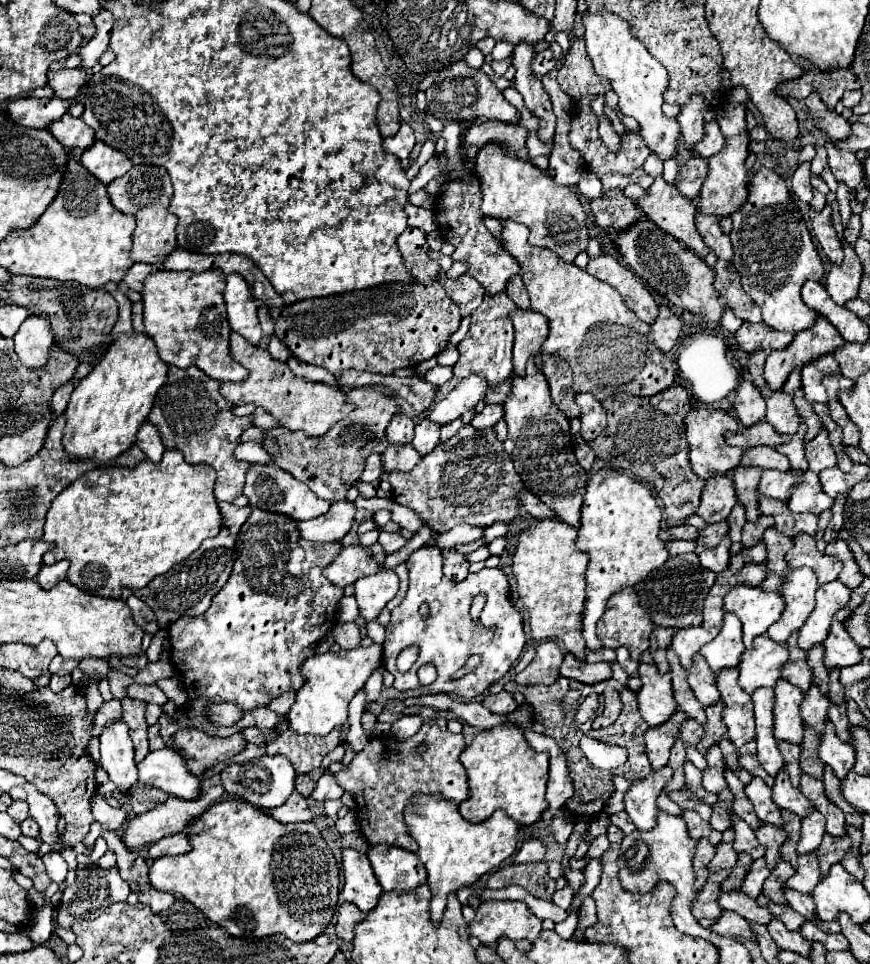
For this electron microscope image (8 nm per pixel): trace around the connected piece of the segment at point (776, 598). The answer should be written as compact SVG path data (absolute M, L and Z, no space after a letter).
M738 583L724 595L724 609L740 617L742 639L744 645L750 647L752 639L756 635L766 633L770 623L774 623L780 617L784 601L780 599L780 593L768 593L760 587Z

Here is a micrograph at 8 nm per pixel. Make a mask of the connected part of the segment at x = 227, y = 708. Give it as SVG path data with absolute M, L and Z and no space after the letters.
M232 703L210 707L210 721L214 721L216 725L232 725L240 717L242 717L242 711Z

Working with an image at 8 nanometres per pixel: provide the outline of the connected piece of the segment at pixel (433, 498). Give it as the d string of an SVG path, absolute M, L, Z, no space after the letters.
M464 425L448 443L440 443L424 455L412 471L392 471L388 481L394 491L394 501L420 513L436 533L450 531L460 523L490 527L498 521L512 521L520 505L516 491L524 487L496 431L492 427L476 431L470 425Z

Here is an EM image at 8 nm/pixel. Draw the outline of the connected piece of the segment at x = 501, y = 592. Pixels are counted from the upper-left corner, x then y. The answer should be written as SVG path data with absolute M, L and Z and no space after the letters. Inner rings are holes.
M422 547L414 551L408 559L410 585L402 603L392 611L392 619L386 625L386 641L384 641L384 667L394 675L394 687L398 691L420 691L420 693L454 693L458 697L476 697L484 693L492 683L500 681L502 675L516 663L520 651L524 647L524 625L522 615L510 603L508 597L508 579L500 569L482 569L478 573L470 573L462 583L452 583L442 573L442 555L436 547ZM476 595L486 595L486 605L478 617L480 625L486 629L478 629L470 617L470 605ZM426 603L430 607L430 615L424 619L418 609ZM416 645L420 649L416 663L408 673L398 673L396 657L406 649ZM470 655L480 655L482 663L472 673L454 679L452 675L466 663ZM422 663L436 665L438 679L436 683L422 687L418 683L416 669Z

